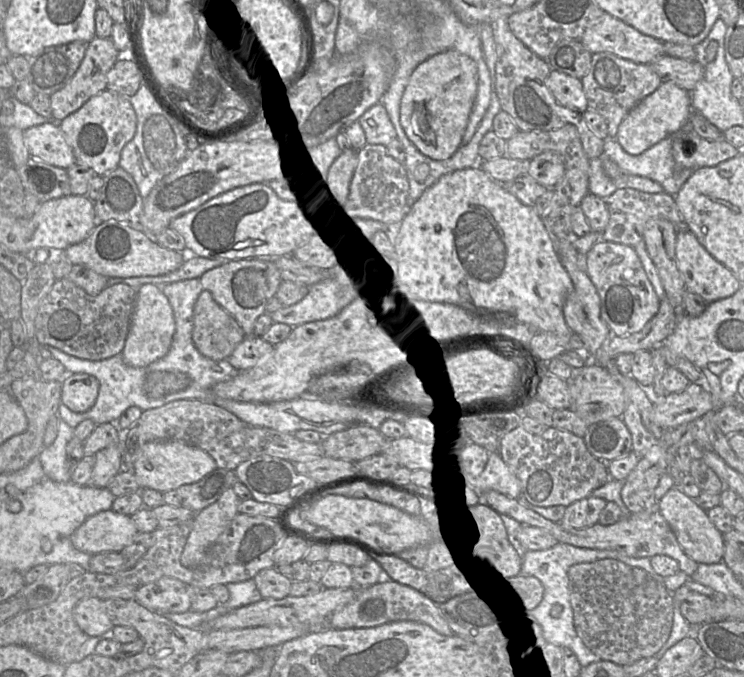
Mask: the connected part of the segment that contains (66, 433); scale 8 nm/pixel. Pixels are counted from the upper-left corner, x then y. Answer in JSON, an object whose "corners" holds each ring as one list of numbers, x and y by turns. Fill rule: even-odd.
{"corners":[[59,418,58,434,54,442,43,447,38,457,44,473,55,482,71,480,71,470,66,461,66,446,73,438,74,428]]}

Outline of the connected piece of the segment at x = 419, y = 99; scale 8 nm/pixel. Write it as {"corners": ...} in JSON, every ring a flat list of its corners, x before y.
{"corners":[[456,50,438,53,420,63,410,76,400,104,400,124,426,157,447,160,461,146,478,88,476,63]]}

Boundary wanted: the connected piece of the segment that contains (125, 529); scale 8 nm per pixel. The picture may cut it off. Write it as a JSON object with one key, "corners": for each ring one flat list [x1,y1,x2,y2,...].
{"corners":[[110,509,88,517,70,540,77,550,95,555,107,551,121,552,137,533,130,516]]}

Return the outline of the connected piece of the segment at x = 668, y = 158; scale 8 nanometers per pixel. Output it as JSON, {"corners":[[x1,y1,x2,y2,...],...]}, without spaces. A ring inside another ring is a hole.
{"corners":[[674,135,662,139,643,153,631,155,616,138,604,140,603,156,614,161,625,175,647,177,675,196,696,169,678,165,672,155]]}

